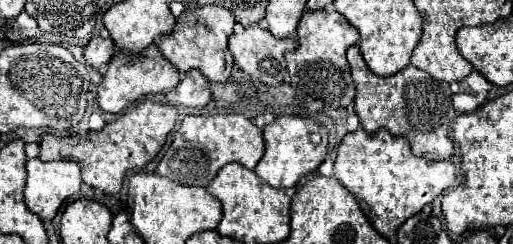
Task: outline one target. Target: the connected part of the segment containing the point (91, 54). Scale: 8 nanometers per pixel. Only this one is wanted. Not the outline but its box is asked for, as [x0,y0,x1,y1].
[84,37,116,67]

